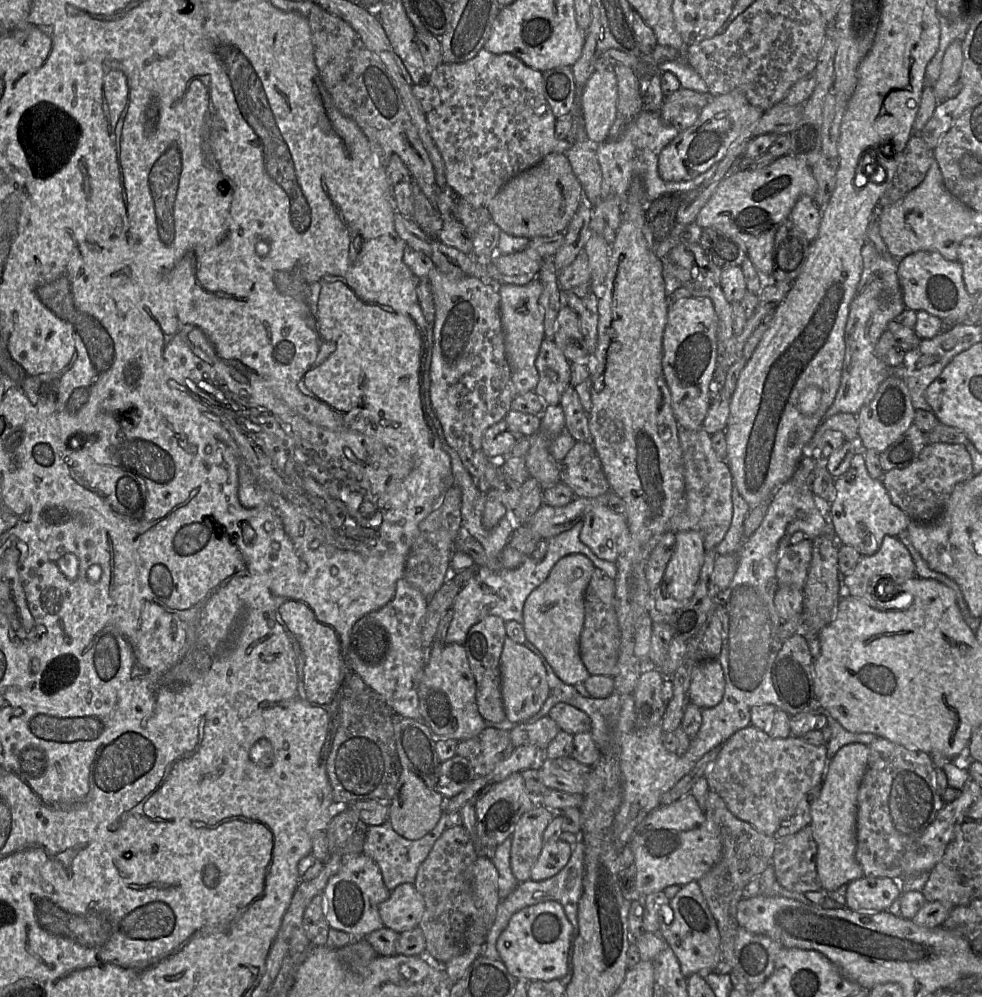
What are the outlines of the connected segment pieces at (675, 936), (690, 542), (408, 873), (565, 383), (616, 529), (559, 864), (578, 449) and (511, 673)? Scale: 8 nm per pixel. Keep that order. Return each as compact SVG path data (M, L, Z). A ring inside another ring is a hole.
M698 881L682 886L670 900L669 908L672 922L664 924L661 919L659 934L675 953L683 975L688 978L694 973L714 971L720 959L720 934Z
M680 531L676 533L676 548L665 570L662 581L653 594L654 610L672 615L685 606L693 597L700 580L705 560L704 534L699 531Z
M443 812L436 826L425 836L416 840L400 836L388 821L381 825L367 826L363 853L376 862L383 881L390 891L403 883L413 884L415 882L420 865L427 858L436 840L447 829L446 818L447 815Z
M544 338L535 365L539 382L534 392L546 405L560 405L563 392L571 385L571 362L554 340Z
M597 505L582 520L579 539L600 559L616 563L630 542L625 515Z
M560 839L545 842L531 869L531 880L541 881L556 875L568 863L573 847Z
M576 441L560 464L561 483L571 488L578 498L596 498L610 491L591 442Z
M506 637L500 658L500 672L506 719L515 724L524 723L541 710L549 695L546 669L532 651Z

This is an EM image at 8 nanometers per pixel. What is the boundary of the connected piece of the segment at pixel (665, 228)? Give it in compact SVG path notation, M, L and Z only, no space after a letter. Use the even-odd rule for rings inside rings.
M664 194L649 203L646 219L655 243L664 240L676 225L676 214L681 203L681 194Z

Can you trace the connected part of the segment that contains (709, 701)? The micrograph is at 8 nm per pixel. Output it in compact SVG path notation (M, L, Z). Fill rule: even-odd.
M719 660L699 663L692 672L690 703L701 709L717 706L725 693L724 671Z

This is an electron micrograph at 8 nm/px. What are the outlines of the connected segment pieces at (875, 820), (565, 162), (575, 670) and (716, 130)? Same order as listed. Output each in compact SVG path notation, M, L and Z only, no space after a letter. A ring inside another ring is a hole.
M885 738L876 739L868 747L868 766L858 794L855 857L864 877L901 880L905 853L944 806L935 787L936 767L928 754L908 750Z
M565 153L546 155L535 166L510 179L486 205L492 220L510 235L532 239L564 233L583 198L582 186Z
M583 554L561 558L547 579L530 593L523 607L526 639L541 652L558 678L572 686L590 677L580 655L580 636L584 625L584 595L594 570L593 562Z
M742 91L711 96L692 126L680 132L660 153L658 172L663 180L690 180L721 161L740 134L757 122L764 111L751 105Z

